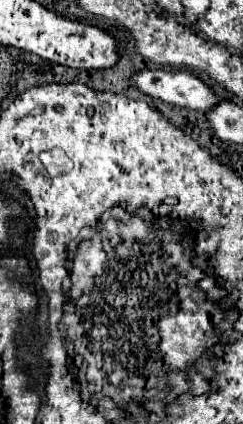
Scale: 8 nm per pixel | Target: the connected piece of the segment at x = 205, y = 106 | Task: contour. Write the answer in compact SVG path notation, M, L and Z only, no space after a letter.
M141 69L131 75L131 81L145 95L161 99L169 105L209 111L217 103L217 97L211 93L211 89L189 71Z

